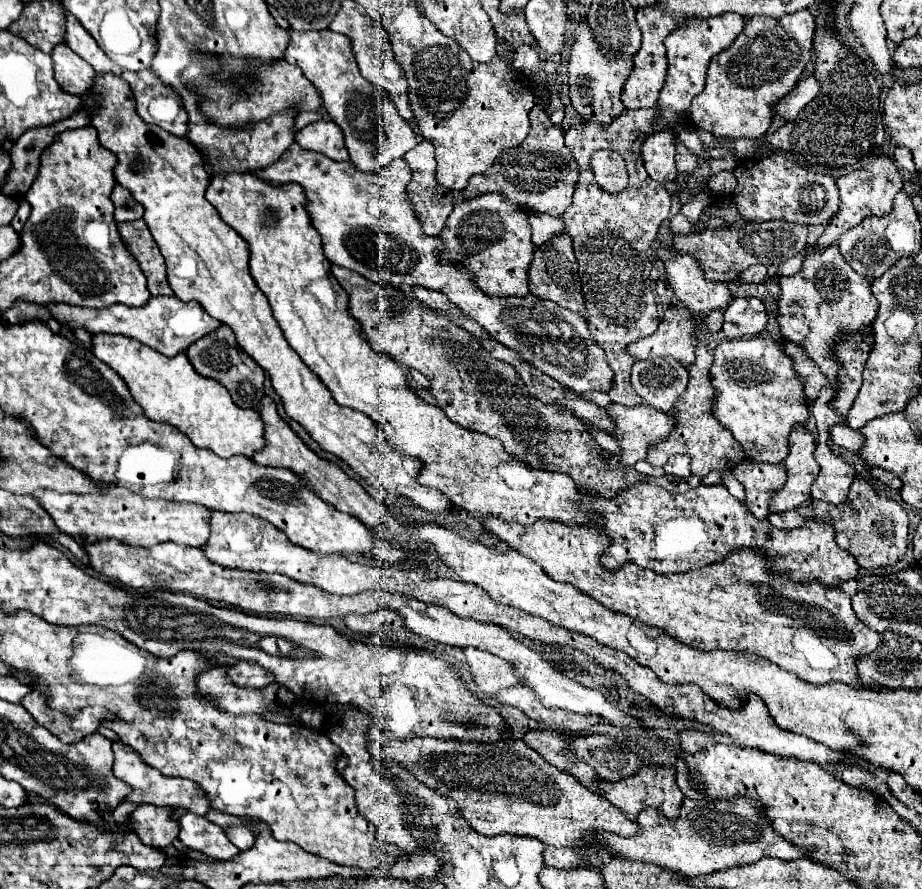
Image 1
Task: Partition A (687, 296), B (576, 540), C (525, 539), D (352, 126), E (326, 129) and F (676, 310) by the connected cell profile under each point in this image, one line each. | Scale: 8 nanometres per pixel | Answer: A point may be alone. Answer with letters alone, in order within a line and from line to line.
A
B C
D
E
F

